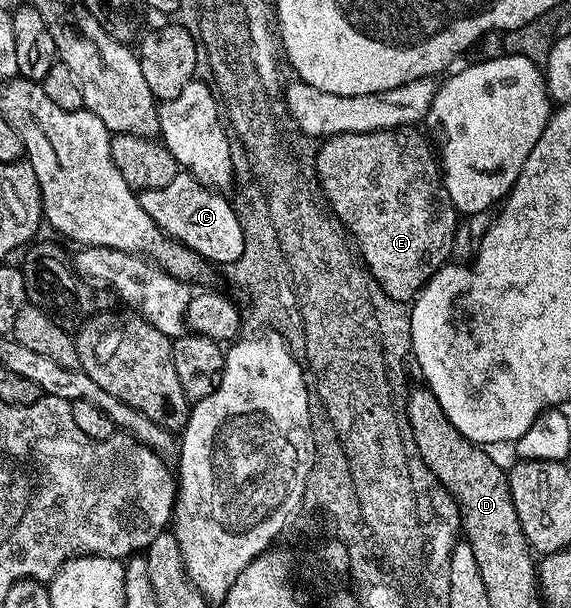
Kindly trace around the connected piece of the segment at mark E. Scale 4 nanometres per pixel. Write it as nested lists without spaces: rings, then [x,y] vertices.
[[[417,126],[393,127],[392,129],[369,131],[368,133],[340,133],[339,135],[331,135],[321,140],[322,147],[320,143],[314,156],[314,173],[318,176],[318,186],[321,194],[324,196],[325,202],[328,204],[329,210],[332,212],[334,218],[352,236],[353,246],[360,256],[361,262],[365,263],[367,269],[369,269],[370,276],[380,284],[384,289],[384,293],[388,293],[388,297],[399,301],[413,300],[418,292],[421,291],[422,286],[441,267],[446,266],[448,260],[451,258],[450,250],[454,247],[454,234],[458,231],[458,219],[460,220],[460,213],[452,205],[452,201],[448,197],[448,189],[442,183],[442,172],[439,160],[436,158],[435,148],[432,146],[431,140],[427,136],[426,140],[418,130]]]

